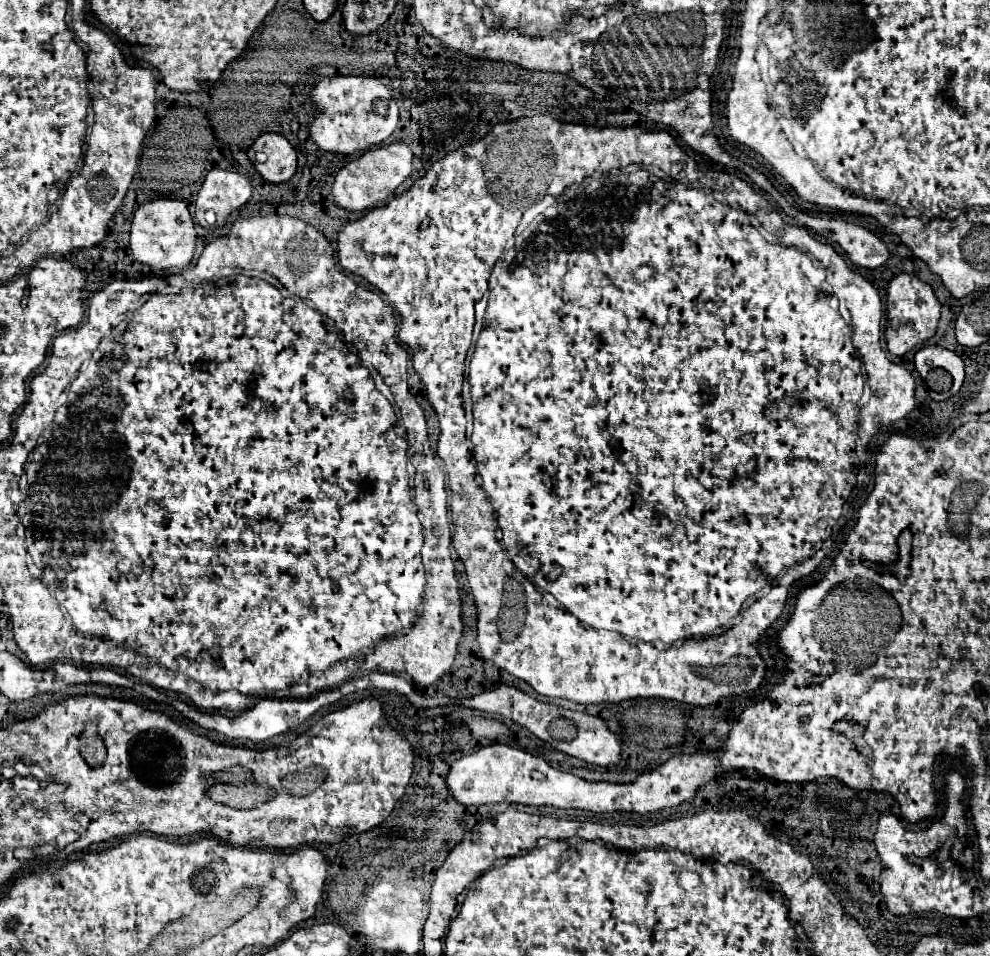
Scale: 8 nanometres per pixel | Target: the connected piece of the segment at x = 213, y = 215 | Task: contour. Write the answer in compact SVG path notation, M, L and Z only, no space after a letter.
M212 169L196 199L196 222L205 229L220 227L226 223L226 217L242 207L252 195L250 181L232 171Z

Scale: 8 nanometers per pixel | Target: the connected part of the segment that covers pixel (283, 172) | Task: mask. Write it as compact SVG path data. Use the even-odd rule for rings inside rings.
M278 133L260 135L248 149L248 159L270 183L284 183L296 171L296 151L288 139Z

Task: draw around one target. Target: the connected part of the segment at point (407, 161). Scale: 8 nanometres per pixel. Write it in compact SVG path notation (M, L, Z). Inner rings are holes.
M402 141L390 143L386 147L370 149L364 155L360 155L356 161L350 161L348 165L344 165L336 175L336 181L332 185L332 193L334 193L336 203L348 211L372 209L374 205L382 203L390 195L394 195L396 187L404 183L404 179L410 175L410 171L412 171L410 147Z

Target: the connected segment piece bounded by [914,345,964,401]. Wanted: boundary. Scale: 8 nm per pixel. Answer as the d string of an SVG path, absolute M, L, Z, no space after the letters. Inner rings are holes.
M930 345L930 347L920 349L914 355L914 365L916 365L916 371L920 373L922 379L926 379L932 369L944 369L948 373L948 389L946 391L932 391L936 395L930 395L936 401L950 399L952 395L956 395L960 391L960 387L964 383L964 361L954 351L948 351L944 347Z

